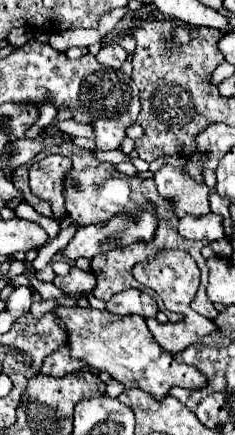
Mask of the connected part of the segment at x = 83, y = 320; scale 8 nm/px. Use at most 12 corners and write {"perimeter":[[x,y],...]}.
{"perimeter":[[58,306],[70,356],[166,396],[206,378],[154,342],[142,316]]}

